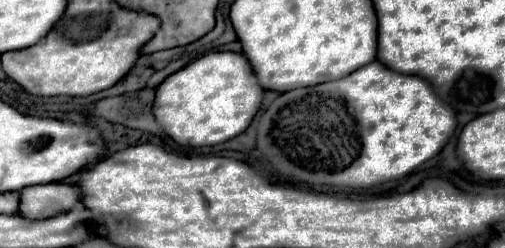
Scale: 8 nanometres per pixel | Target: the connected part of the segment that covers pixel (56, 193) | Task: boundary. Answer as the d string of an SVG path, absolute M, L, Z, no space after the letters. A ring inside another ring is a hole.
M46 183L46 185L24 187L20 191L18 213L24 213L24 217L32 219L44 219L68 213L78 205L80 205L80 193L76 185Z

